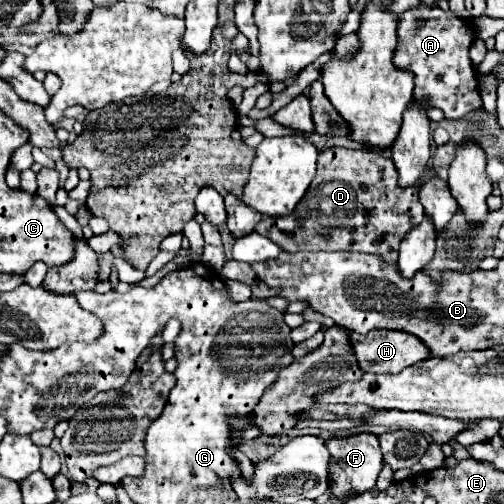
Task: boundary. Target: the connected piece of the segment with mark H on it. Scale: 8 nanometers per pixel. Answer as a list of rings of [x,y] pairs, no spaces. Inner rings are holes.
[[[347,330],[347,336],[351,340],[353,354],[355,354],[355,358],[357,358],[357,362],[359,362],[363,372],[399,374],[407,366],[429,358],[429,348],[419,338],[415,338],[409,332],[401,332],[401,330],[371,330],[367,334],[359,334],[359,332],[353,332],[353,330]]]

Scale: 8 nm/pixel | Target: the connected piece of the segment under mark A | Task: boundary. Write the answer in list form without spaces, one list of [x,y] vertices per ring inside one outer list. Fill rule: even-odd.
[[[419,4],[399,16],[397,36],[399,48],[395,50],[393,64],[415,72],[415,98],[427,98],[429,104],[441,108],[447,118],[463,118],[483,106],[477,72],[469,58],[469,46],[475,40],[469,20],[457,18],[451,10],[441,10],[435,4]]]

